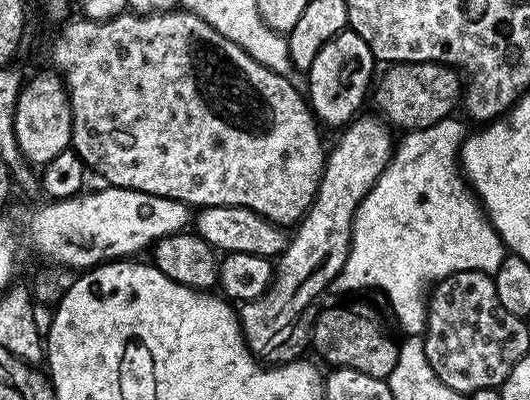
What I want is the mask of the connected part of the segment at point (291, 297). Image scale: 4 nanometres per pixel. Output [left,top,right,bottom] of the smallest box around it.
[237,115,396,354]

